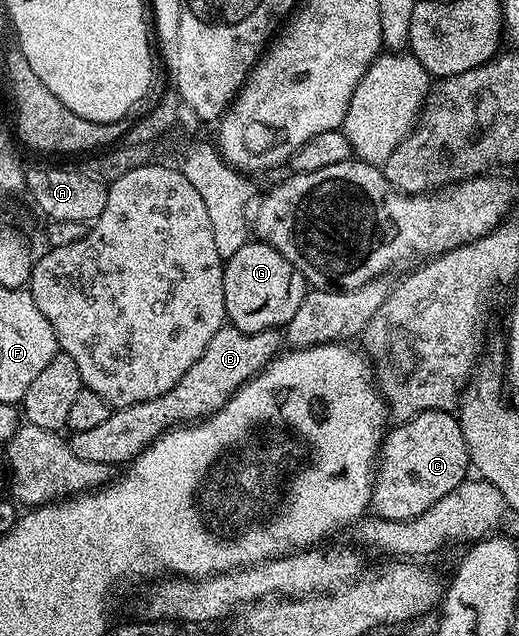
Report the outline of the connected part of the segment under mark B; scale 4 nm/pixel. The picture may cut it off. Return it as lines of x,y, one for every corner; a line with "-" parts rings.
231,327
219,329
214,339
206,343
206,351
202,351
198,363
194,363
194,367
190,367
190,371
186,371
186,375
182,375
182,379
178,379
178,383
174,383
166,395
158,395
158,399
146,399
130,407
113,409
112,414
99,427
72,433
70,444
74,455
90,463
127,466
168,430
199,423
205,417
217,413
251,377
261,373
272,358
281,352
280,341
282,345
280,329
257,333
243,333

